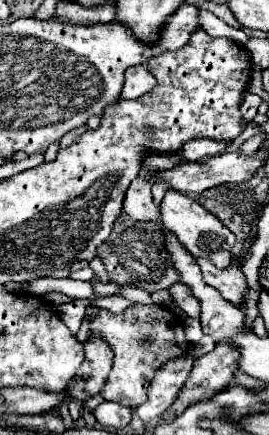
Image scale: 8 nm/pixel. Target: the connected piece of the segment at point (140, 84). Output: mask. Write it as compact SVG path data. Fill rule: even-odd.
M135 65L135 67L129 67L125 71L125 85L123 85L123 91L121 91L121 97L123 99L137 99L145 93L149 93L151 89L155 89L157 81L155 77L149 73L147 65Z

